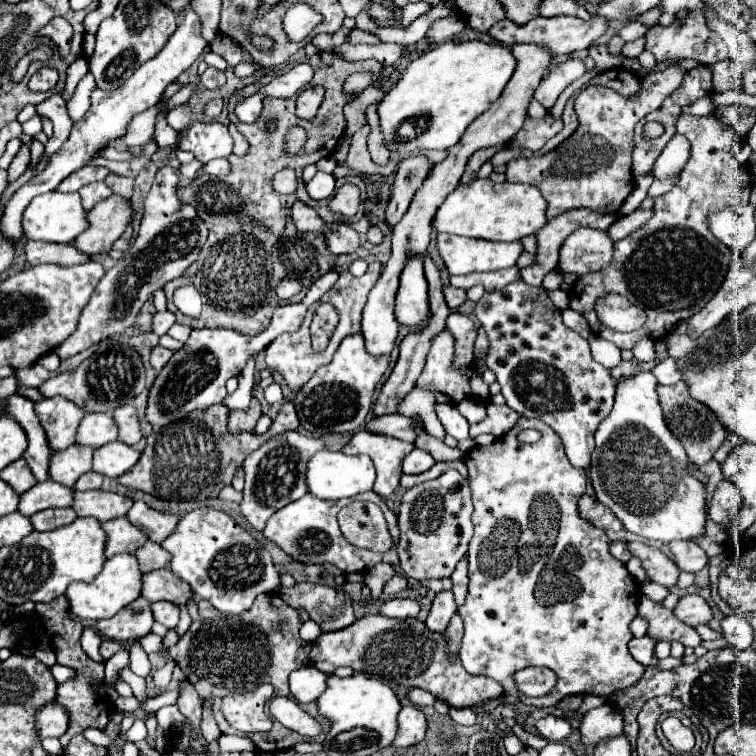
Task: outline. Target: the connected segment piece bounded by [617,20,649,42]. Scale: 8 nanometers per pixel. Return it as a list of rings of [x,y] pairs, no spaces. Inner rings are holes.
[[[629,22],[629,24],[625,24],[617,34],[623,38],[623,42],[631,42],[631,40],[637,40],[637,38],[641,38],[641,36],[645,36],[645,32],[647,32],[649,28],[647,26],[643,26],[643,24],[639,24],[639,22]]]

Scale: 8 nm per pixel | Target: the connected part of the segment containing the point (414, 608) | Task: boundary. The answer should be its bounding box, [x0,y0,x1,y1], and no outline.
[379,598,419,620]

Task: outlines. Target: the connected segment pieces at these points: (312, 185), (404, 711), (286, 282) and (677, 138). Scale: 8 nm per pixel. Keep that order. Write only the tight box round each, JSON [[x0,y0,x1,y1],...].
[[307,172,335,200],[393,706,427,748],[275,278,303,300],[653,134,691,178]]

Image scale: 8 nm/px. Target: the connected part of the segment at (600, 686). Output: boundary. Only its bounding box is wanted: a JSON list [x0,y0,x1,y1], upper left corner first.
[457,418,645,708]

